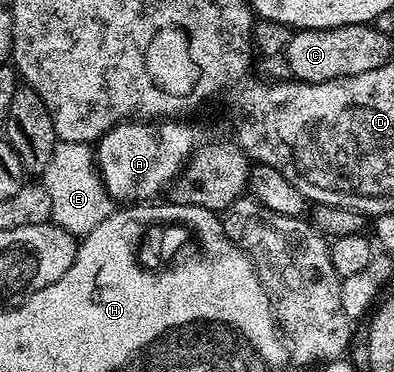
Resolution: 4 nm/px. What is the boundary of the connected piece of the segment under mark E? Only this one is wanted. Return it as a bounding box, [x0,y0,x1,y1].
[40,140,116,235]

